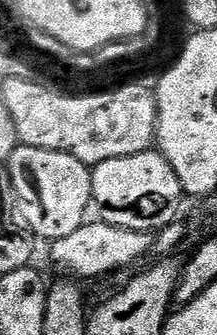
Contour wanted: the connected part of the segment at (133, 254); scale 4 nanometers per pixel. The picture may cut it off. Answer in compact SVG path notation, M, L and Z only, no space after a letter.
M86 221L70 237L62 237L51 244L52 263L65 276L80 279L96 279L107 271L118 271L130 263L142 258L154 247L151 234L141 233L134 229L122 229L118 225L110 225L103 221Z

